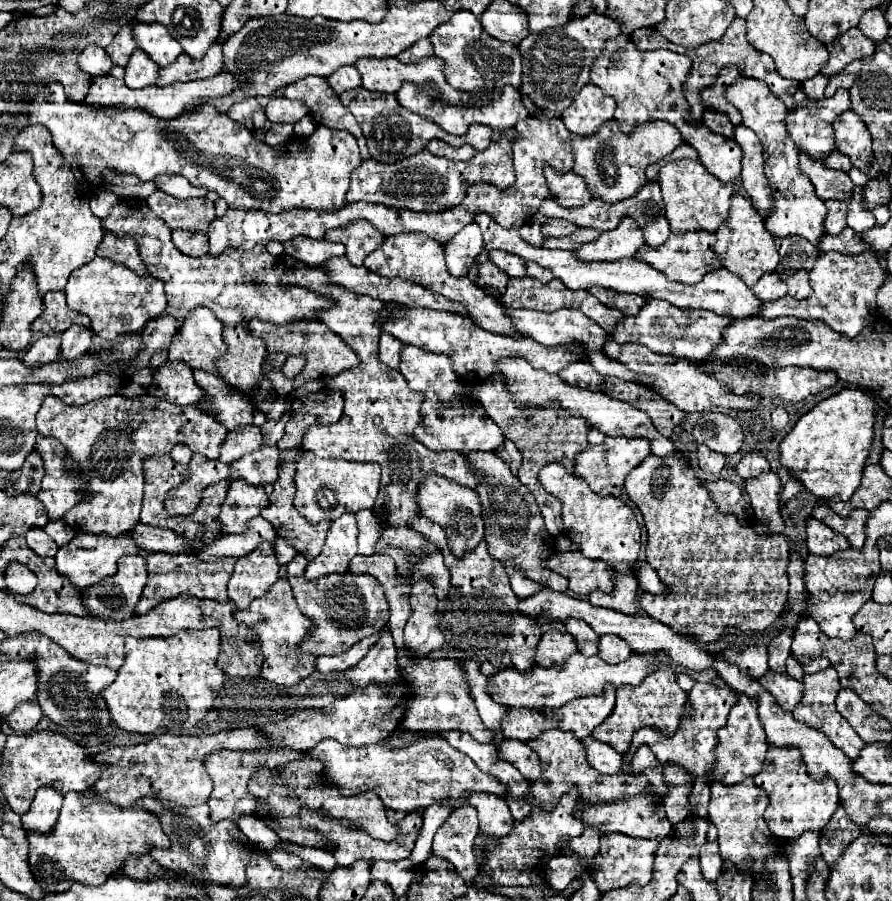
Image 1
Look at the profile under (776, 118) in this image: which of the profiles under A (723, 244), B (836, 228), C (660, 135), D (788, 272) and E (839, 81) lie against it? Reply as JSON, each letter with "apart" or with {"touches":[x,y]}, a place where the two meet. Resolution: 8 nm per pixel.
{"A":{"touches":[768,230]},"B":{"touches":[826,217]},"C":"apart","D":{"touches":[800,237]},"E":"apart"}

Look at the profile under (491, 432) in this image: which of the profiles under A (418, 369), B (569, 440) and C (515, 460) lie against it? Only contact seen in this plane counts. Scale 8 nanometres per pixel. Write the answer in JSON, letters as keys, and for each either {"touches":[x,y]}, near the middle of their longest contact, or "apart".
{"A":{"touches":[442,398]},"B":{"touches":[489,416]},"C":{"touches":[500,445]}}

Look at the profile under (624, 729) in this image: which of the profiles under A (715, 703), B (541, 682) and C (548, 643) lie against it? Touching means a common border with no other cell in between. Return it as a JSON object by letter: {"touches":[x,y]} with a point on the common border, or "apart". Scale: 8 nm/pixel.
{"A":{"touches":[654,729]},"B":{"touches":[641,681]},"C":"apart"}

